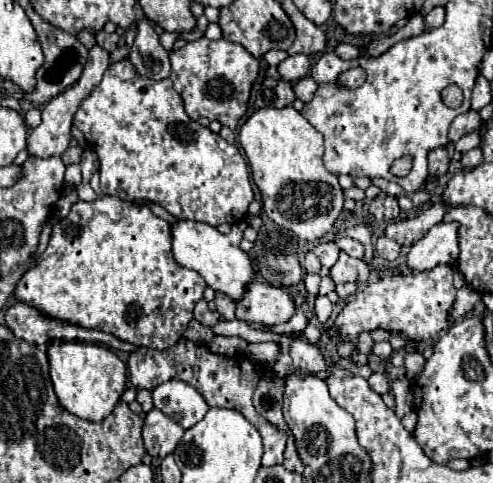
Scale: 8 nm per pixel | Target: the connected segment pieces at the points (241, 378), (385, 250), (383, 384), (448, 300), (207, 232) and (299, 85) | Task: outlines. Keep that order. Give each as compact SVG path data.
M182 336L172 348L168 348L164 352L150 350L150 348L136 348L130 354L130 360L128 360L128 372L130 372L130 382L138 390L140 388L154 390L160 384L160 380L178 378L178 380L188 382L190 386L194 386L204 396L208 406L238 410L250 424L256 426L256 430L260 432L260 436L264 440L262 466L282 464L284 448L286 448L286 432L282 432L280 428L270 424L252 406L252 396L254 396L254 390L256 390L258 380L260 380L260 374L258 374L252 360L248 360L248 358L228 358L228 356L222 356L222 354L214 354L214 352L208 350L208 346L196 344L196 342Z
M380 236L376 240L376 254L380 258L384 258L386 262L394 262L398 258L398 254L400 254L400 244L396 240L390 240L386 236Z
M374 372L370 378L368 378L368 384L374 392L378 394L386 394L390 390L390 382L388 382L388 376L384 372Z
M438 264L424 272L388 274L376 282L370 282L354 296L354 300L348 300L344 304L342 312L334 320L334 328L338 330L336 350L340 358L350 358L352 346L356 344L358 336L376 328L388 332L402 332L410 340L430 340L450 326L448 312L454 304L454 298L456 288L452 284L450 264Z
M182 218L176 220L170 228L172 228L172 252L180 266L200 272L200 276L206 280L206 284L212 290L226 292L232 300L242 298L246 284L254 278L254 264L250 256L242 252L238 246L242 240L246 222L234 224L230 234L220 234L214 226L206 222L194 222L194 220L182 220Z
M302 78L302 80L298 80L298 82L294 84L294 94L296 94L302 102L310 102L312 96L314 96L314 92L316 92L316 88L318 88L318 84L316 84L312 78Z

